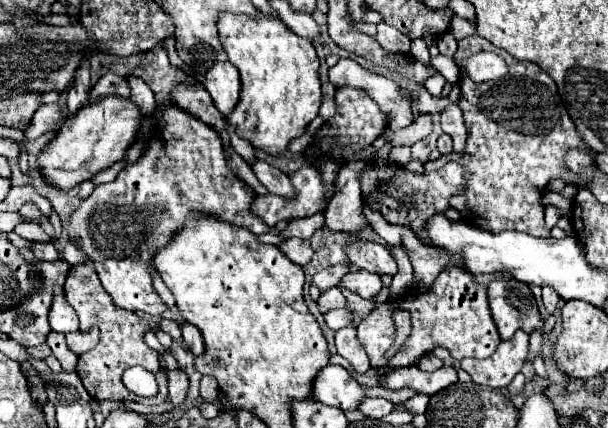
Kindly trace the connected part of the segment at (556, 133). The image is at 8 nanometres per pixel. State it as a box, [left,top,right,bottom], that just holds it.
[425,34,589,238]

